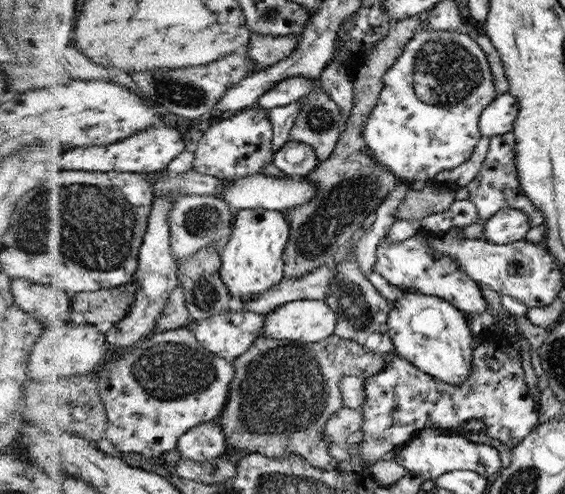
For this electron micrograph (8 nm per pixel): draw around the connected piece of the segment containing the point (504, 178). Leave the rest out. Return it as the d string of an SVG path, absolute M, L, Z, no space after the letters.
M514 131L490 138L488 154L486 154L486 158L478 170L478 175L470 184L465 186L467 200L476 207L480 221L490 219L504 209L516 209L528 215L532 227L537 227L544 224L544 214L534 208L534 203L529 201L528 195L516 185L517 167L515 159L517 158L514 157L514 147L517 147L517 135Z

